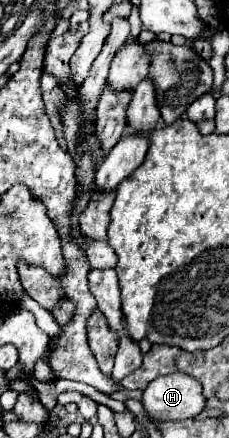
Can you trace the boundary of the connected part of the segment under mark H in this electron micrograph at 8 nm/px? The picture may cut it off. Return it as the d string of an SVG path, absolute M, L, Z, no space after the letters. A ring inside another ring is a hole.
M169 373L153 379L143 391L143 407L155 421L183 421L205 407L201 383L185 373Z

